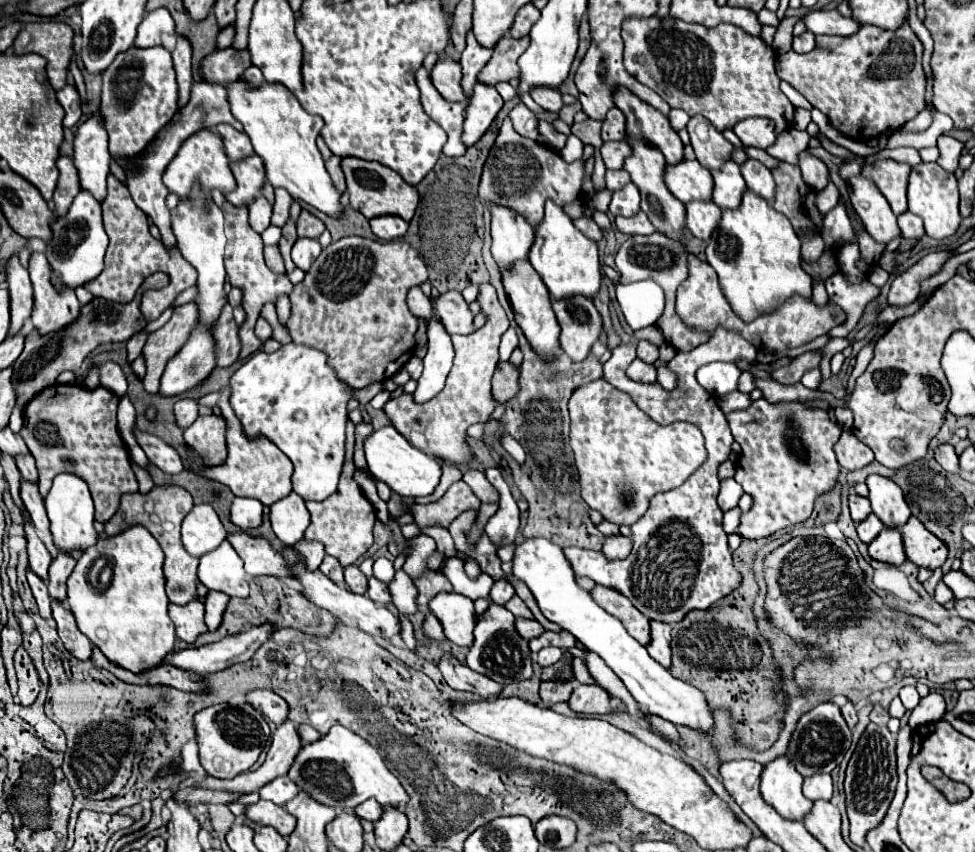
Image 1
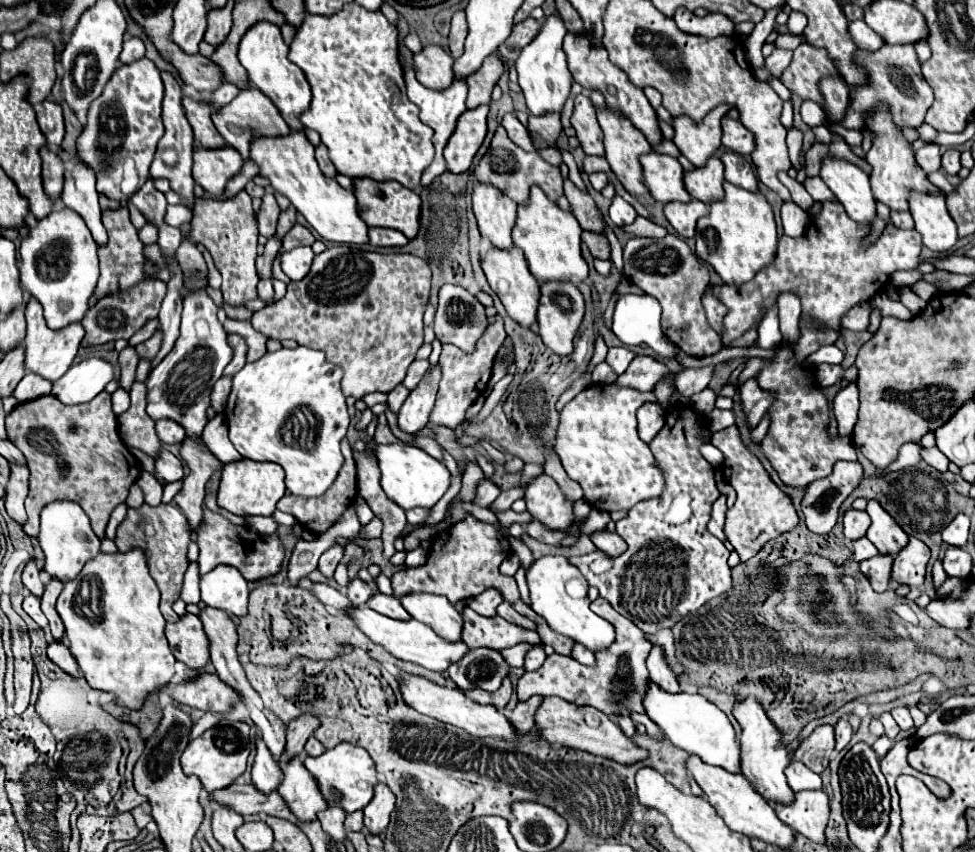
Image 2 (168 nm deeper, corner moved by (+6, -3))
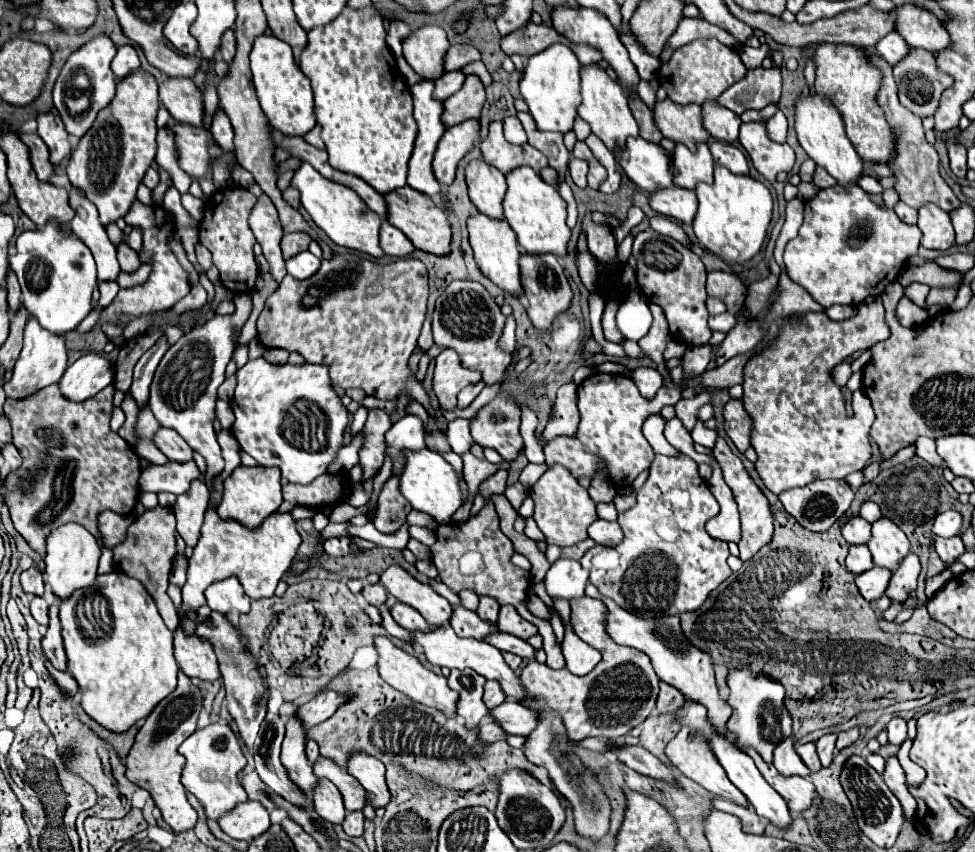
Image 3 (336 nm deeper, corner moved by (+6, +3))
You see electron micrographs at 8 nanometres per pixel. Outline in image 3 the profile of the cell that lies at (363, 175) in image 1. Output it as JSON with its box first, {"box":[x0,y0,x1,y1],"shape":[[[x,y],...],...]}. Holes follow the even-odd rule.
{"box":[385,186,451,256],"shape":[[[403,186],[395,192],[385,194],[385,202],[389,204],[389,222],[399,228],[417,250],[435,254],[435,256],[447,256],[451,252],[451,224],[443,208],[439,208],[429,196],[421,192],[413,192],[413,188]]]}

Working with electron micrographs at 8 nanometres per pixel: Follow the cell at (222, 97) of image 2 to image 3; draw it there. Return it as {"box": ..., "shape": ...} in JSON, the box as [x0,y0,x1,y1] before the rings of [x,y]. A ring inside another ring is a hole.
{"box":[211,110,233,152],"shape":[[[219,110],[215,114],[213,126],[211,126],[211,134],[213,134],[213,142],[221,152],[233,152],[233,128],[229,124],[229,118],[225,116],[223,110]]]}

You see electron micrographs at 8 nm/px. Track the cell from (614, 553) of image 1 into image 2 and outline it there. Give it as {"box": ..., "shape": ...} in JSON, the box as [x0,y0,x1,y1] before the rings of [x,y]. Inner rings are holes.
{"box":[591,530,627,558],"shape":[[[609,530],[593,532],[591,540],[597,546],[597,550],[605,552],[609,558],[617,558],[617,556],[621,556],[627,550],[627,542],[619,534],[609,532]]]}

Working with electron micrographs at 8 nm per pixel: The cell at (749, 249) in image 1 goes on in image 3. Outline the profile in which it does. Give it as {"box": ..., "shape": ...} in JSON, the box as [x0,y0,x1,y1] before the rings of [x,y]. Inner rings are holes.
{"box":[693,166,773,262],"shape":[[[715,166],[713,184],[697,184],[695,194],[699,208],[693,218],[693,232],[705,250],[731,262],[745,262],[761,250],[773,208],[771,194],[761,182]]]}

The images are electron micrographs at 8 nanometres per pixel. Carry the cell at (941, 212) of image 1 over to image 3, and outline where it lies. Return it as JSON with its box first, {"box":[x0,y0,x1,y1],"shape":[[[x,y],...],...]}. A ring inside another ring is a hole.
{"box":[917,204,955,250],"shape":[[[935,204],[923,206],[919,210],[917,226],[923,232],[921,246],[929,250],[949,250],[955,244],[955,232],[951,226],[951,218],[947,212],[937,208]]]}

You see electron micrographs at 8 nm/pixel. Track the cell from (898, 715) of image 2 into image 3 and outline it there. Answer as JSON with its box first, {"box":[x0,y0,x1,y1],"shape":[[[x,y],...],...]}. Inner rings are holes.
{"box":[887,718,907,746],"shape":[[[893,718],[887,726],[887,740],[889,744],[901,746],[907,740],[907,722],[903,718]]]}

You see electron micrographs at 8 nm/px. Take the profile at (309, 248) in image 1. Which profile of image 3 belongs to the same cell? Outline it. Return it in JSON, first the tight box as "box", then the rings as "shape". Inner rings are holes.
{"box":[287,252,321,280],"shape":[[[301,252],[291,260],[287,260],[287,272],[297,280],[307,280],[317,272],[319,266],[321,266],[321,258],[313,256],[311,252]]]}

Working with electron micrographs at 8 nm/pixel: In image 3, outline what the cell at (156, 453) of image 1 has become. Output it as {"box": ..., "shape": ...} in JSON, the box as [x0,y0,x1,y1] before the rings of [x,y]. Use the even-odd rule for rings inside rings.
{"box":[139,460,201,494],"shape":[[[191,460],[189,464],[165,464],[165,466],[149,466],[141,472],[139,486],[143,492],[173,492],[185,494],[193,480],[201,476],[197,464]]]}

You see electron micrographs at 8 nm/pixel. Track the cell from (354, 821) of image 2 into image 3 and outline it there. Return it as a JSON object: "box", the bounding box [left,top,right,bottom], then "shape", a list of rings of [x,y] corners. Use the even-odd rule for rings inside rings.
{"box":[343,812,365,836],"shape":[[[349,812],[343,820],[343,830],[347,836],[363,836],[363,822],[365,822],[365,816],[363,812]]]}

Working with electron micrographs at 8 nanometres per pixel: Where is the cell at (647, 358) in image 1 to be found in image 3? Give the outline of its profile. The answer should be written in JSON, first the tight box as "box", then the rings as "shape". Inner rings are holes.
{"box":[633,368,663,400],"shape":[[[637,368],[633,372],[633,382],[637,384],[641,396],[647,400],[651,400],[657,394],[657,390],[663,386],[663,378],[655,368]]]}

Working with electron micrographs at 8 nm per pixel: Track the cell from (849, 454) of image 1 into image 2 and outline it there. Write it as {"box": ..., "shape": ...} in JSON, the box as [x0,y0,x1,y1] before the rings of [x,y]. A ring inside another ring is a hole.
{"box":[801,460,863,534],"shape":[[[839,460],[827,478],[811,482],[801,502],[807,528],[815,534],[829,534],[837,522],[841,502],[853,492],[861,478],[863,468],[857,460]]]}

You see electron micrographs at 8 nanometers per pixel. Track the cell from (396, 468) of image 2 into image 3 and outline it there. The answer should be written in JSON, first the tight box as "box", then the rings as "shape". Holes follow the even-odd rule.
{"box":[399,448,463,524],"shape":[[[423,448],[421,452],[405,452],[405,472],[401,472],[399,480],[401,492],[411,502],[411,506],[433,516],[433,520],[439,524],[449,524],[453,514],[463,506],[459,474],[449,462],[441,460],[441,456],[437,456],[429,448]]]}

